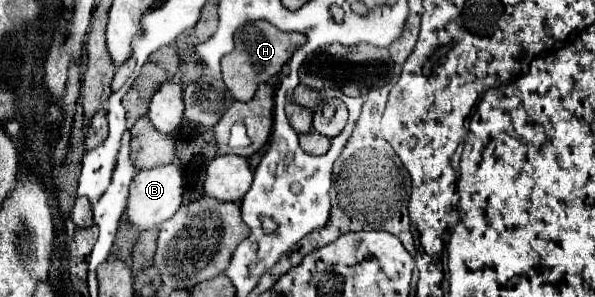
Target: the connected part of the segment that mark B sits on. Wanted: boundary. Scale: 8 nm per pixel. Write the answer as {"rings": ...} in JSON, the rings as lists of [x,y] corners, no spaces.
{"rings":[[[179,160],[171,164],[161,164],[149,170],[139,170],[129,188],[129,198],[125,206],[127,220],[139,230],[157,228],[179,210],[183,202],[183,194],[185,194],[185,176],[183,176],[183,168]]]}

